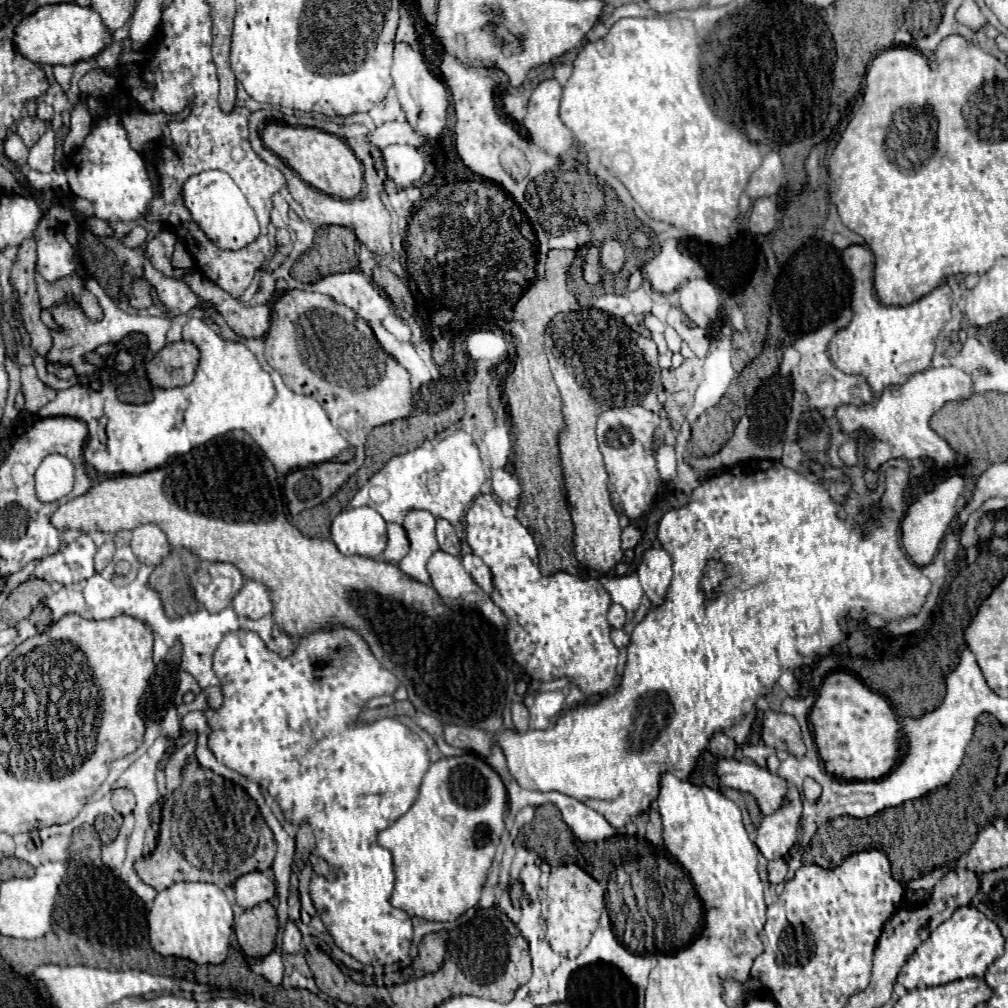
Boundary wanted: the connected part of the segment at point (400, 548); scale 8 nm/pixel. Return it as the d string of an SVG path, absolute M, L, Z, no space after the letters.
M388 523L388 547L384 549L384 561L398 563L408 553L408 535L400 523Z

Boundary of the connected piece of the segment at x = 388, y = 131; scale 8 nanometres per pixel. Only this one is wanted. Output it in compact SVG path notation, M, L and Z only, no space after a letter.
M392 121L392 123L384 123L384 125L376 127L370 133L370 141L378 149L384 149L384 147L396 145L396 143L406 143L406 145L422 147L422 145L430 143L432 139L424 137L422 133L416 133L416 129L412 129L412 125L408 125L408 121Z

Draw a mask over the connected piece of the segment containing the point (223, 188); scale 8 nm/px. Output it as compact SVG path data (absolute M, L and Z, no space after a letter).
M204 171L204 173L192 175L184 183L182 199L186 209L192 213L192 219L200 225L206 237L220 249L228 249L228 251L244 249L260 235L254 209L248 205L246 197L232 181L232 177L224 171Z

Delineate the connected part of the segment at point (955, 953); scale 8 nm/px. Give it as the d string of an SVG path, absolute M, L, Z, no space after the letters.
M966 905L954 911L950 919L940 923L932 933L930 939L920 945L920 949L904 963L898 983L904 985L908 991L912 989L926 989L938 987L944 983L952 983L966 977L982 977L986 967L996 961L1004 953L1004 937L1000 929L988 921L976 907Z

